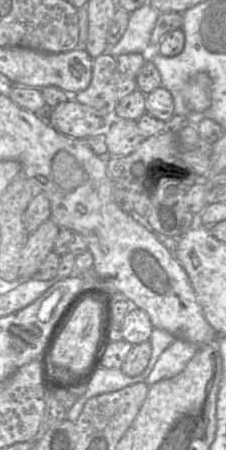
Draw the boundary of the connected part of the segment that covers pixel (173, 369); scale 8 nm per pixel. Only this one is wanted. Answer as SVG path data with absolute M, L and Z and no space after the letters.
M175 338L159 356L151 373L146 378L149 386L161 380L170 379L183 371L200 346L181 338Z

